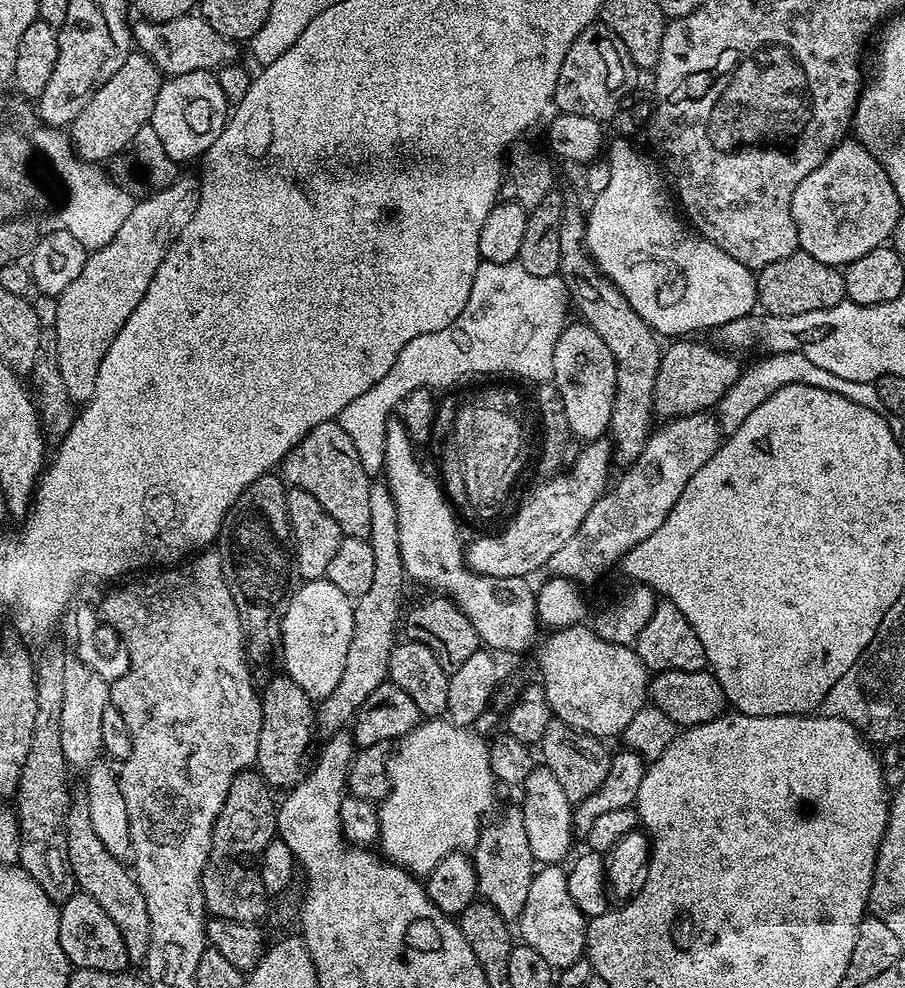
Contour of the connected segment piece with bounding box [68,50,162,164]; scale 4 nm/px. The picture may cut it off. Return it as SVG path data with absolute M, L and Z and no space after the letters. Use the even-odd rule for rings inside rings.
M134 50L118 66L115 74L110 74L100 89L82 106L82 114L69 125L69 140L73 152L88 163L103 163L110 157L123 153L142 126L150 123L156 95L162 83L162 74L154 62L139 50Z

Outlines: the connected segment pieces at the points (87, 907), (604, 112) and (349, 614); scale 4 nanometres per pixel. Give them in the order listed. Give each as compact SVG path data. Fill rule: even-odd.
M76 890L68 900L59 905L60 921L58 922L58 942L66 950L66 958L73 969L102 970L103 972L123 972L129 967L126 954L126 942L118 934L118 926L90 898L90 894Z
M599 22L591 24L578 34L578 38L574 38L570 50L566 50L562 70L558 70L555 107L558 106L560 112L582 114L582 118L611 121L620 111L622 102L629 99L636 75L637 66L619 38L606 25Z
M327 578L322 580L306 580L297 587L292 595L290 606L282 618L282 630L280 631L280 648L282 660L284 656L283 671L313 702L325 700L326 697L338 686L342 679L342 670L346 670L346 654L350 651L350 638L354 634L354 600L353 597L342 594L334 582Z

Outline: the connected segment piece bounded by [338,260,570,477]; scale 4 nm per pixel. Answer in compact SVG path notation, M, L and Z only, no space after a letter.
M483 261L474 274L474 286L470 286L470 302L446 326L446 330L438 330L434 334L418 334L411 342L402 346L398 358L394 358L394 366L390 371L370 386L366 394L354 398L349 402L346 410L342 410L338 417L338 426L346 430L346 434L352 443L355 459L370 475L379 477L384 470L384 455L386 454L386 426L393 419L392 412L401 407L403 401L407 400L410 390L419 388L431 388L433 390L451 389L451 384L467 378L471 372L477 372L480 376L488 376L491 372L505 372L508 376L521 376L524 380L533 382L548 382L554 374L554 346L558 346L558 338L566 326L570 312L570 297L568 286L564 283L563 276L557 274L538 278L538 274L530 274L522 270L518 262L511 264L499 264L498 262Z

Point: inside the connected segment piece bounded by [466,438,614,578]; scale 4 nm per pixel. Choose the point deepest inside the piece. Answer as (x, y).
(544, 524)

